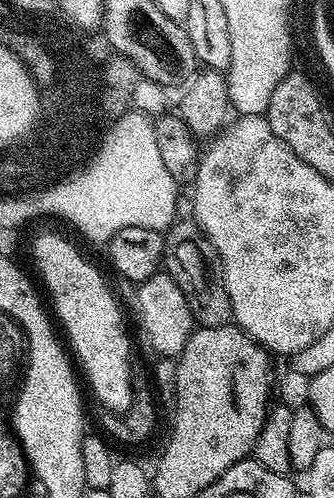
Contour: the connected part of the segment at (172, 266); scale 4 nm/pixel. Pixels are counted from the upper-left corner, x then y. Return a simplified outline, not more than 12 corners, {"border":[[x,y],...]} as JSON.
{"border":[[195,221],[172,223],[163,269],[193,323],[233,321],[224,265]]}

